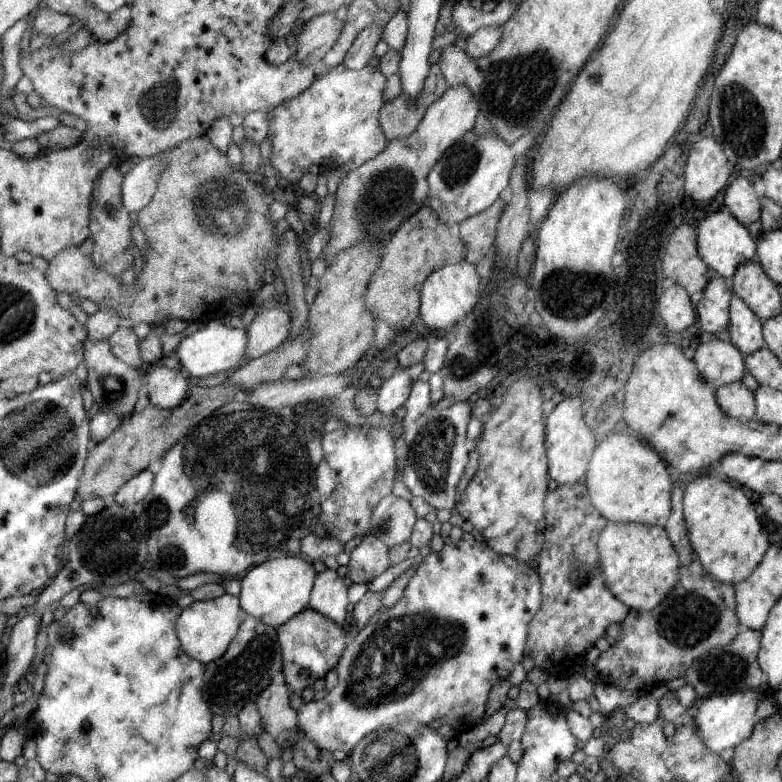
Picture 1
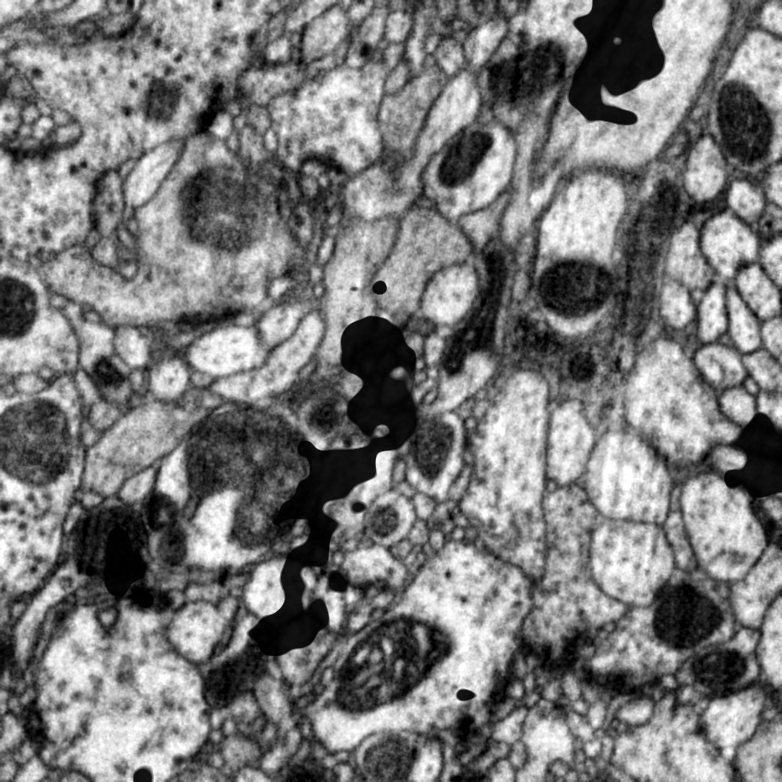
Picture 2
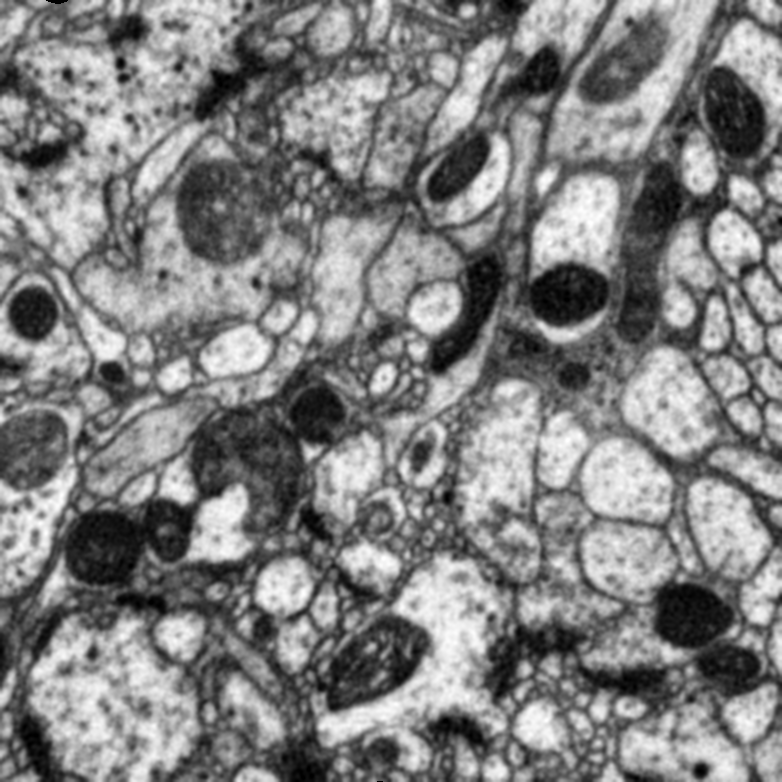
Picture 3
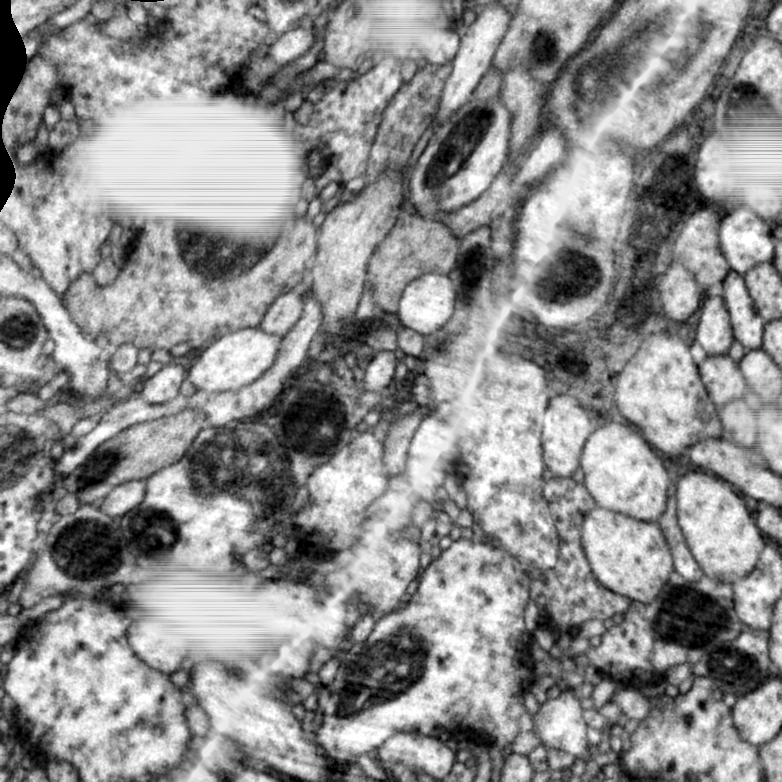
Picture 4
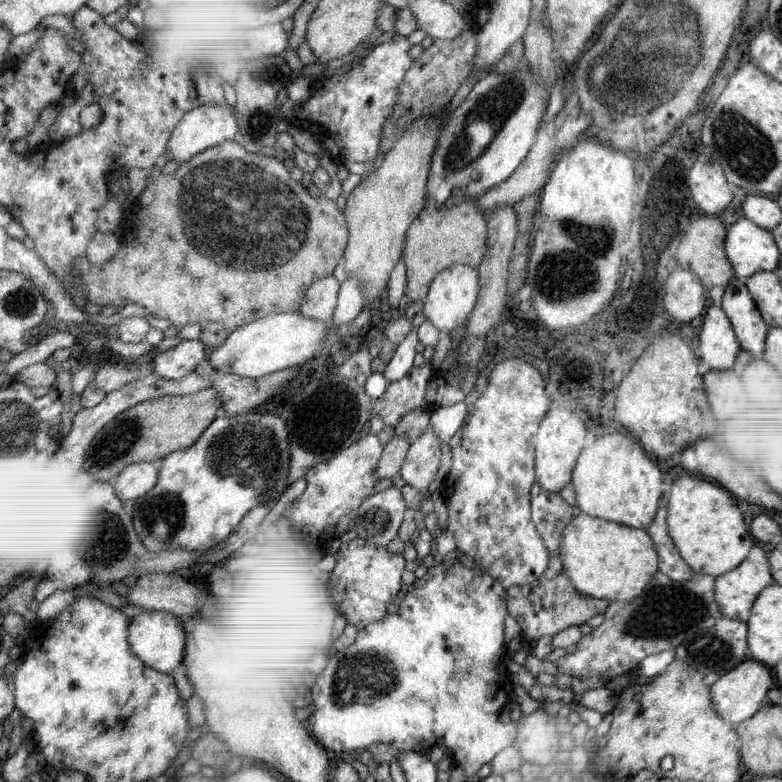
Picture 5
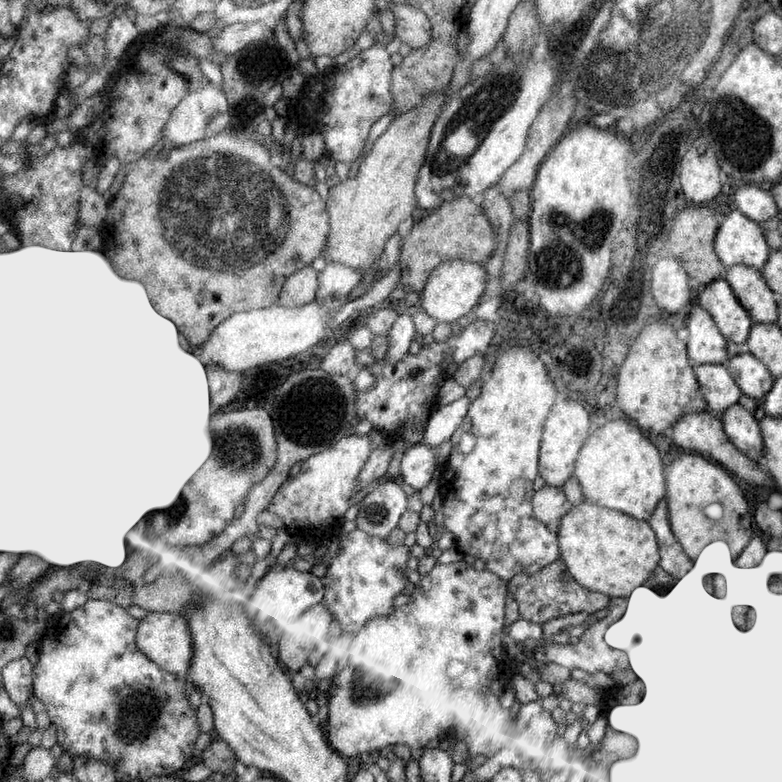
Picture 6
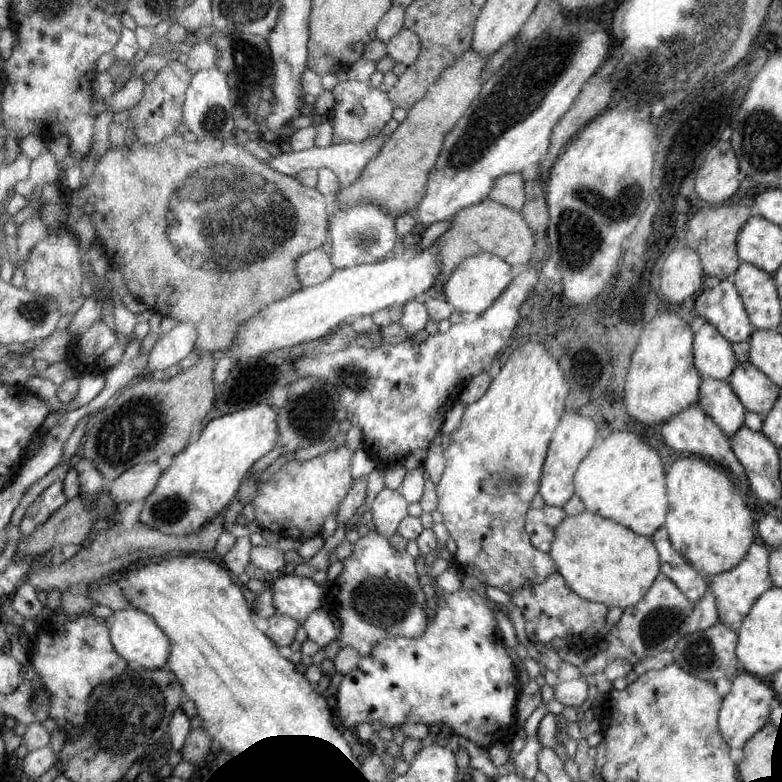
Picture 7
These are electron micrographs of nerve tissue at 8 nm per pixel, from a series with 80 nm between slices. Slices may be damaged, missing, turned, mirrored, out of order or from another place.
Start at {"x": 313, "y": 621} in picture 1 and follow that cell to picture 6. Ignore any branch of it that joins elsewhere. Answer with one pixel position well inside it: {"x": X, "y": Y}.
{"x": 294, "y": 644}

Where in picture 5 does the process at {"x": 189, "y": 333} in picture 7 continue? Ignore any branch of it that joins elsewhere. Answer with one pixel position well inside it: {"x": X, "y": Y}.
{"x": 175, "y": 364}

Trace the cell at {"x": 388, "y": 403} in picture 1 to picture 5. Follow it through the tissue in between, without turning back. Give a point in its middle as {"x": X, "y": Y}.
{"x": 402, "y": 361}

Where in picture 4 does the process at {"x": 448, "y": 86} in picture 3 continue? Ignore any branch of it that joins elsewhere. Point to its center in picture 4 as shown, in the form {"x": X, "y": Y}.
{"x": 436, "y": 47}

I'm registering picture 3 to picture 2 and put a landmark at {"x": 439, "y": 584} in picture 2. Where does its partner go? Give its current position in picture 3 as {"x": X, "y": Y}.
{"x": 431, "y": 580}

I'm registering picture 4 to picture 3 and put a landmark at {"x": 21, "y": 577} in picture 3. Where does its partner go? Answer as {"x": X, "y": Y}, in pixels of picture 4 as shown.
{"x": 4, "y": 576}

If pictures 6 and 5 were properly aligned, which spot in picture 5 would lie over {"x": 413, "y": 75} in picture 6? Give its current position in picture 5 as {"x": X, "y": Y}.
{"x": 434, "y": 64}

